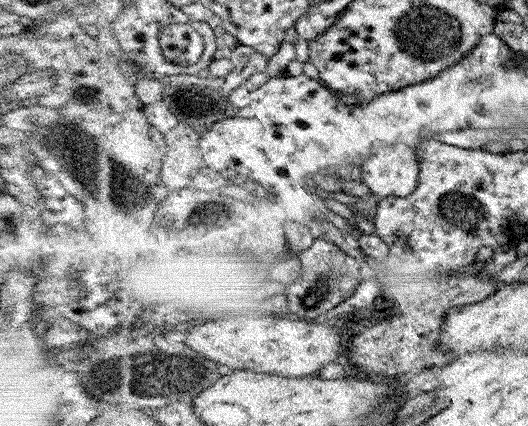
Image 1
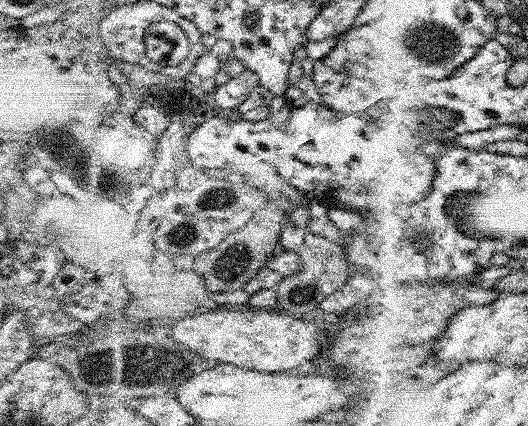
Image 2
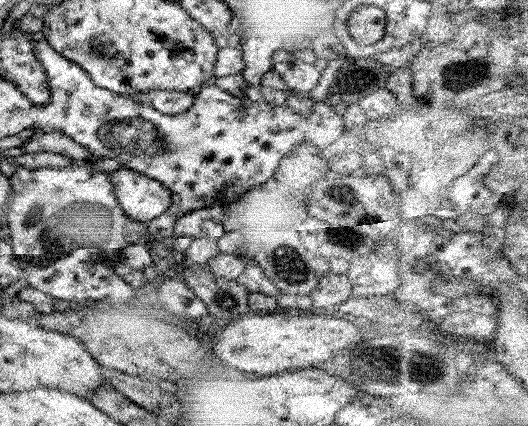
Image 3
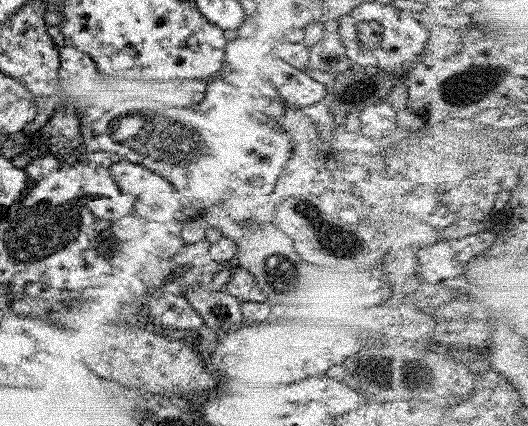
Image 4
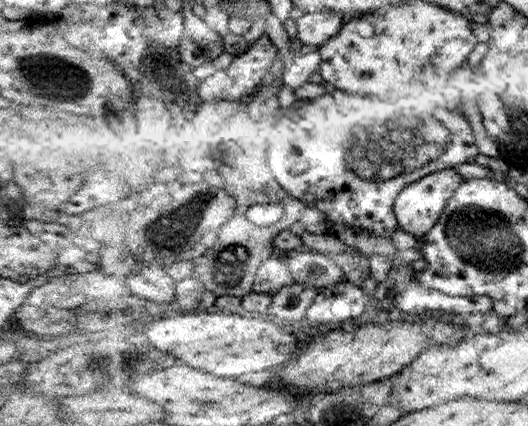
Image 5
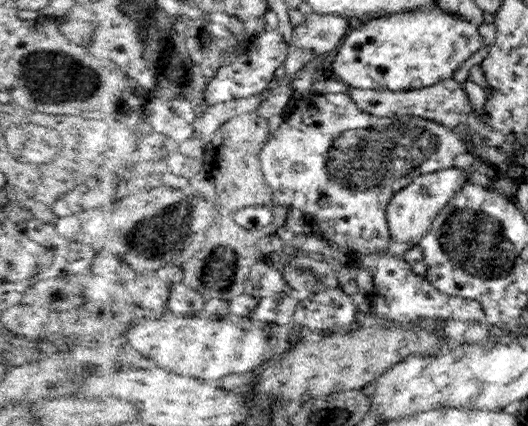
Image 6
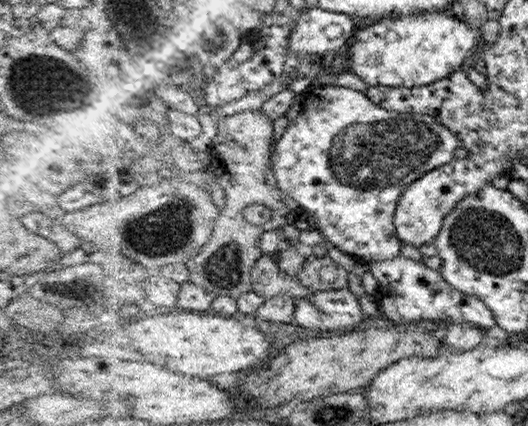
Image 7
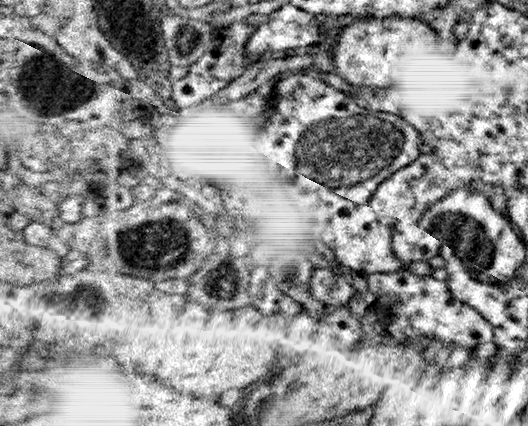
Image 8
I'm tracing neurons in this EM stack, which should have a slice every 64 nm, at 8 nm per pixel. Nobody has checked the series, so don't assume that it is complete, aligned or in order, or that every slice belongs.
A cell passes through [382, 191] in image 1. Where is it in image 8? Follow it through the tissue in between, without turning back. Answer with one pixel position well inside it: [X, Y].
[479, 120]

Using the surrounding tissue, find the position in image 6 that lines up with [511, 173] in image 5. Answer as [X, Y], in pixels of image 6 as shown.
[501, 174]

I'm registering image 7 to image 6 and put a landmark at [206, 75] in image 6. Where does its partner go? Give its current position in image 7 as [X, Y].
[212, 69]

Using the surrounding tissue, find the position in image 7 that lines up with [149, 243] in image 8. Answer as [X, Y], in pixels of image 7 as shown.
[150, 232]

